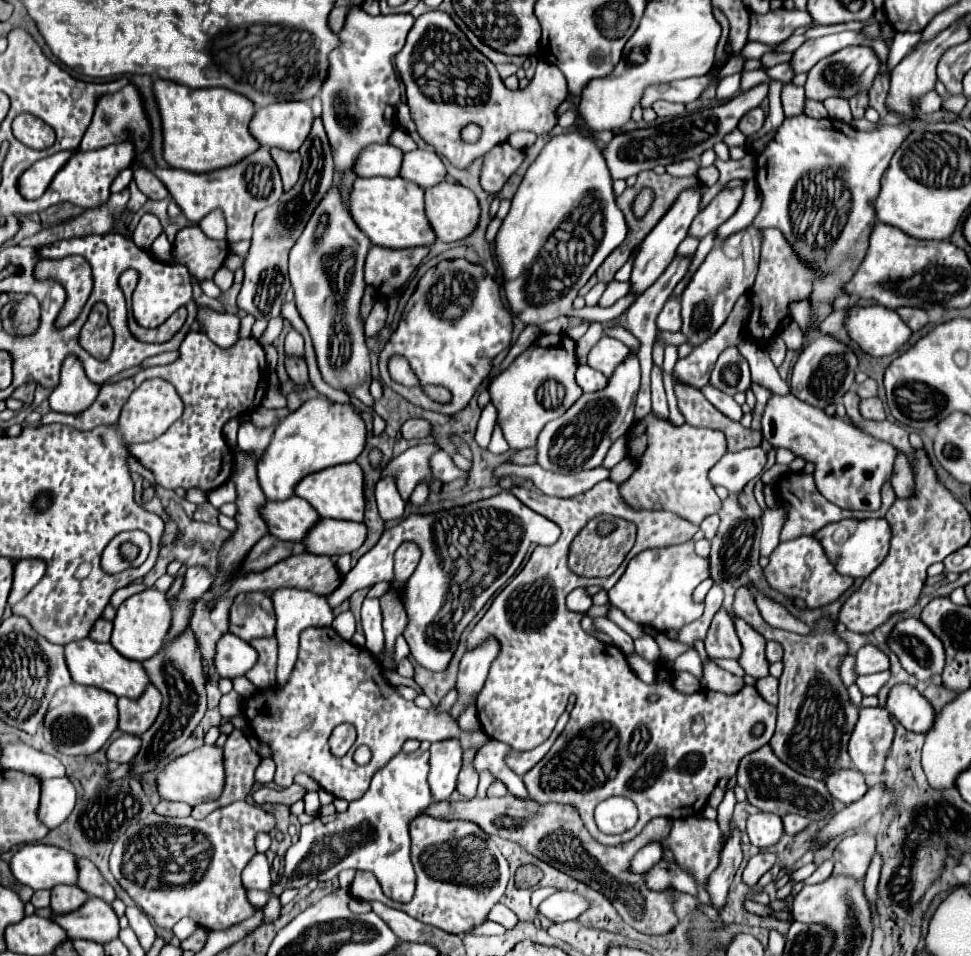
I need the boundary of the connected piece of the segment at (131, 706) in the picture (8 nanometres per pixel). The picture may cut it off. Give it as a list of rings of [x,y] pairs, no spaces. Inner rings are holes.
[[[149,685],[139,699],[119,699],[119,731],[143,735],[155,721],[161,707],[161,693]]]

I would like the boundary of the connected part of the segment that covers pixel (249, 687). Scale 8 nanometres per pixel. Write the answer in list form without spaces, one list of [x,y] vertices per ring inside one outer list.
[[[237,677],[232,679],[233,689],[243,697],[243,699],[251,699],[255,693],[257,693],[257,689],[255,689],[255,685],[247,679],[247,677]]]

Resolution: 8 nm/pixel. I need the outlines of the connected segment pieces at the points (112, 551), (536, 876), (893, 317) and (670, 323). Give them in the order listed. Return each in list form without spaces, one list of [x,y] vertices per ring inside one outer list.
[[[119,533],[119,535],[115,535],[113,539],[111,539],[111,543],[103,549],[103,555],[101,555],[101,567],[103,567],[103,571],[107,571],[107,573],[119,573],[119,571],[123,571],[123,569],[127,569],[127,567],[139,567],[143,561],[145,561],[145,553],[139,553],[139,557],[133,561],[133,563],[127,563],[127,561],[123,561],[121,559],[121,555],[119,555],[119,545],[123,543],[123,541],[127,541],[129,537],[123,537],[123,533]]]
[[[523,865],[517,869],[515,873],[515,885],[517,887],[531,887],[531,885],[537,885],[541,879],[541,871],[533,865]]]
[[[879,305],[853,307],[845,329],[849,337],[873,357],[897,353],[913,333],[893,309]]]
[[[671,295],[667,299],[667,303],[663,305],[659,317],[657,317],[657,327],[665,329],[665,331],[679,331],[681,325],[681,315],[679,315],[681,307],[679,307],[679,297]]]

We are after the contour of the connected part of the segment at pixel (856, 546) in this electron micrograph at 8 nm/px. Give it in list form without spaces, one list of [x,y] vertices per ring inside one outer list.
[[[843,519],[823,527],[815,537],[821,541],[829,561],[837,573],[849,577],[867,577],[871,575],[887,557],[891,545],[891,525],[887,519]]]

